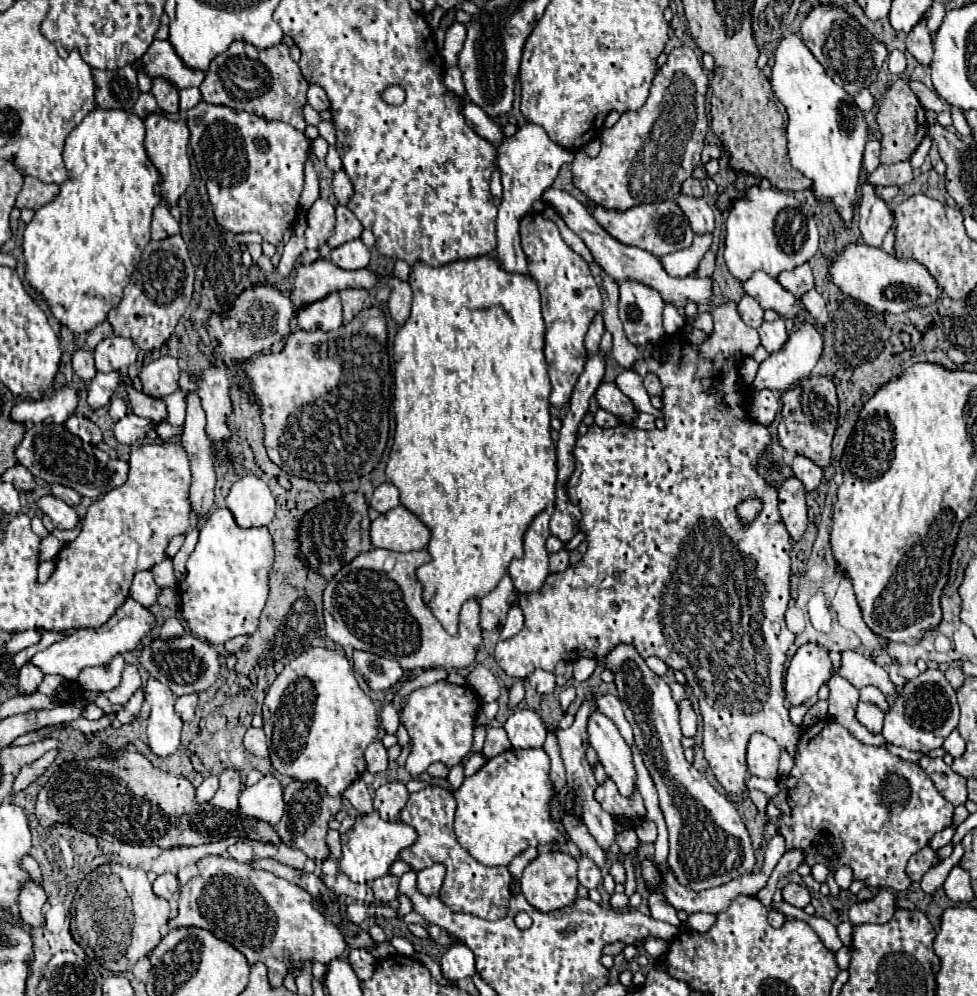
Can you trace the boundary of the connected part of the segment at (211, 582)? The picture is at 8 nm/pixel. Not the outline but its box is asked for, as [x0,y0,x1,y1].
[179,508,275,644]

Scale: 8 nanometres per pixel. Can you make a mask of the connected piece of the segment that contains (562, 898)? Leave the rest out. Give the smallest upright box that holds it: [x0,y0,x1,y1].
[521,850,577,912]

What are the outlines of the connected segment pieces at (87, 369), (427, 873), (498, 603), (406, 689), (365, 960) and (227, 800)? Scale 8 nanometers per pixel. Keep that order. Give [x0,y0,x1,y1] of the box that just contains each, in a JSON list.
[[71,348,95,382],[417,864,445,894],[481,574,517,630],[393,668,447,708],[349,949,376,980],[211,768,241,810]]

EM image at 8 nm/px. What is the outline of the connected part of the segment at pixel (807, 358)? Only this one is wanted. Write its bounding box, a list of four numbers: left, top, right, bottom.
[753,320,823,392]

